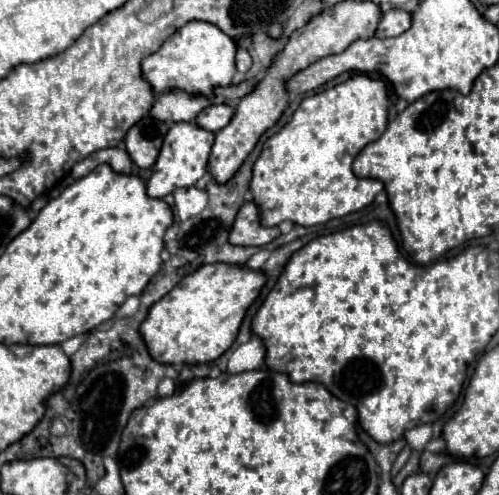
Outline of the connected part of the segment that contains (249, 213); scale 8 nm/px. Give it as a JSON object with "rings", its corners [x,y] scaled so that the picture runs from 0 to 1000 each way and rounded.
{"rings":[[[493,408],[473,436],[465,457],[461,489],[477,497],[529,497],[561,477],[557,461],[533,461],[521,448],[521,416],[513,408]]]}

